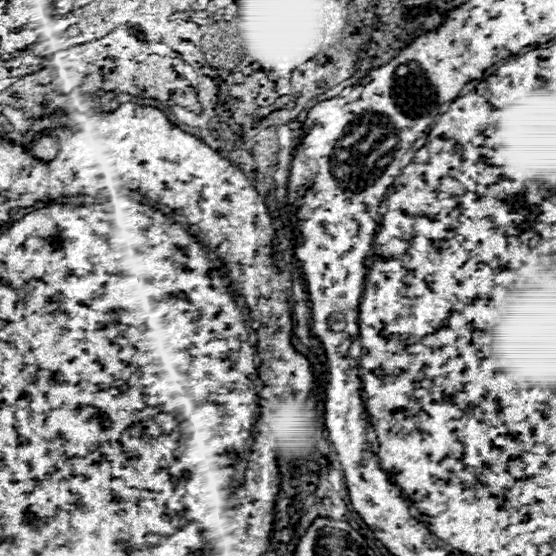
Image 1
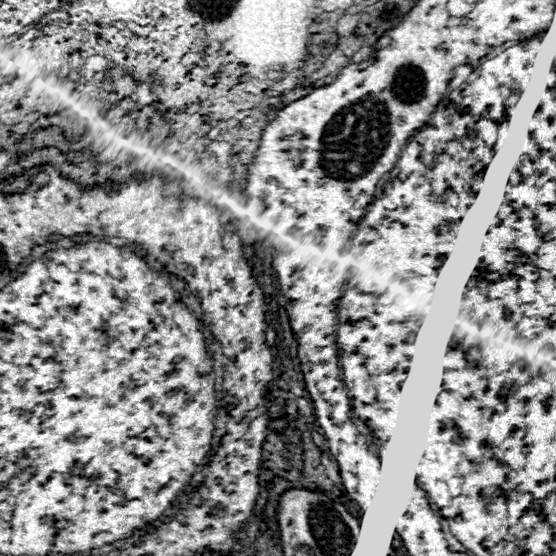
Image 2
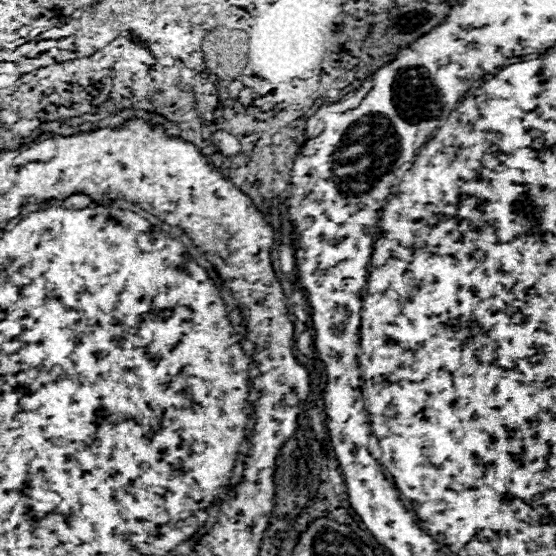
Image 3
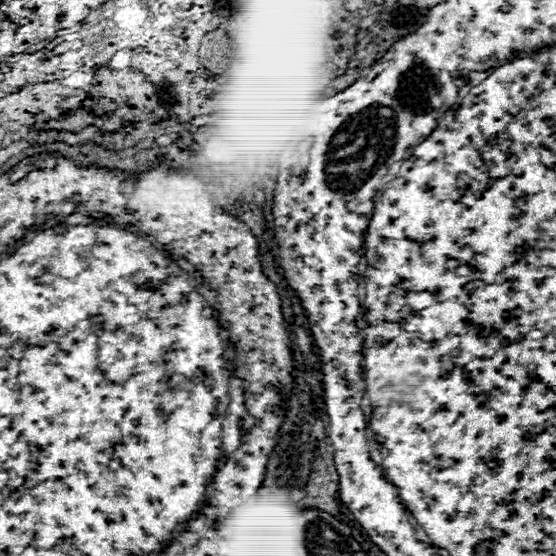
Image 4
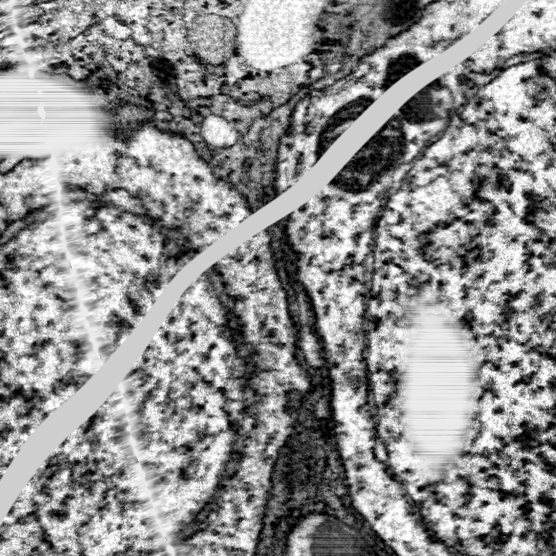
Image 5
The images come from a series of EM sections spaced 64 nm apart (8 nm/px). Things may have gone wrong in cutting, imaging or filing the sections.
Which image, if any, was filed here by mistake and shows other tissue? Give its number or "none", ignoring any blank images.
none

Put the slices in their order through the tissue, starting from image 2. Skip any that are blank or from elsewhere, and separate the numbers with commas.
2, 4, 5, 3, 1

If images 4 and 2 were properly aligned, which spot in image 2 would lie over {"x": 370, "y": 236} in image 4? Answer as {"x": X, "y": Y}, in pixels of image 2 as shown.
{"x": 364, "y": 224}

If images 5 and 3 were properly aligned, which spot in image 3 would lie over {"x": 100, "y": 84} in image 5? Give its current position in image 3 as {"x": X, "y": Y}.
{"x": 115, "y": 103}

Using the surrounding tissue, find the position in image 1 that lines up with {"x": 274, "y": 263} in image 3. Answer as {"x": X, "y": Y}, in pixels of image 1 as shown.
{"x": 272, "y": 257}

